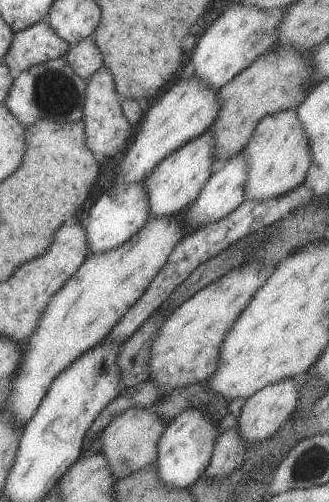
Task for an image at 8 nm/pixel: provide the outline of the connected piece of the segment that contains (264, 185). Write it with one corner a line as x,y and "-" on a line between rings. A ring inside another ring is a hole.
285,110
263,117
249,137
249,143
242,150
247,155
247,183
245,183
245,199
247,201
263,201
281,197
305,182
309,165
311,165
311,151
309,139
305,129
294,110

